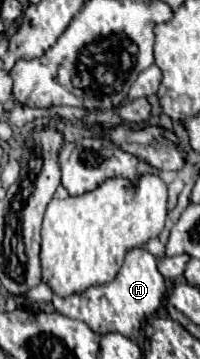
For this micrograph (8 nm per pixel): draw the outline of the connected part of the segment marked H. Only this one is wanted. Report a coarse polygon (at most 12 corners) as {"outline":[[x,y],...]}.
{"outline":[[131,249],[111,283],[53,299],[93,333],[139,335],[161,307],[157,257]]}

